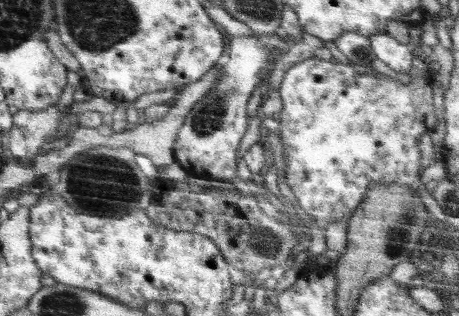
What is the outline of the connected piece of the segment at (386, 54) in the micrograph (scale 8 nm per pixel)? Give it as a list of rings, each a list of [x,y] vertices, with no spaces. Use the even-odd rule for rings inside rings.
[[[374,34],[370,36],[375,58],[382,60],[392,70],[402,74],[412,72],[413,54],[411,44],[401,44],[388,34]]]

